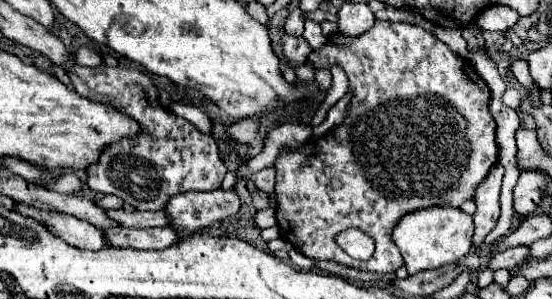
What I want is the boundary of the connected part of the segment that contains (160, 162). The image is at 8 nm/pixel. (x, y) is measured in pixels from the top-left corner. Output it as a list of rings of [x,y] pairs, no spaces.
[[[74,65],[68,71],[74,89],[80,97],[86,97],[90,101],[96,103],[108,103],[112,105],[116,111],[132,117],[138,121],[140,125],[140,133],[132,139],[120,139],[108,147],[104,147],[100,151],[100,157],[96,163],[86,167],[88,173],[88,187],[98,191],[98,193],[112,193],[116,197],[120,197],[124,203],[132,205],[134,209],[146,209],[146,211],[160,211],[166,207],[168,199],[178,195],[178,193],[186,193],[186,191],[214,191],[222,185],[222,179],[226,175],[226,165],[222,163],[220,155],[218,155],[218,147],[214,137],[200,133],[190,121],[186,121],[184,117],[174,115],[170,109],[164,109],[162,103],[158,101],[158,89],[152,83],[150,75],[144,73],[142,69],[130,69],[124,65],[118,67],[108,67],[108,65],[100,65],[100,67],[82,67],[82,65]]]

